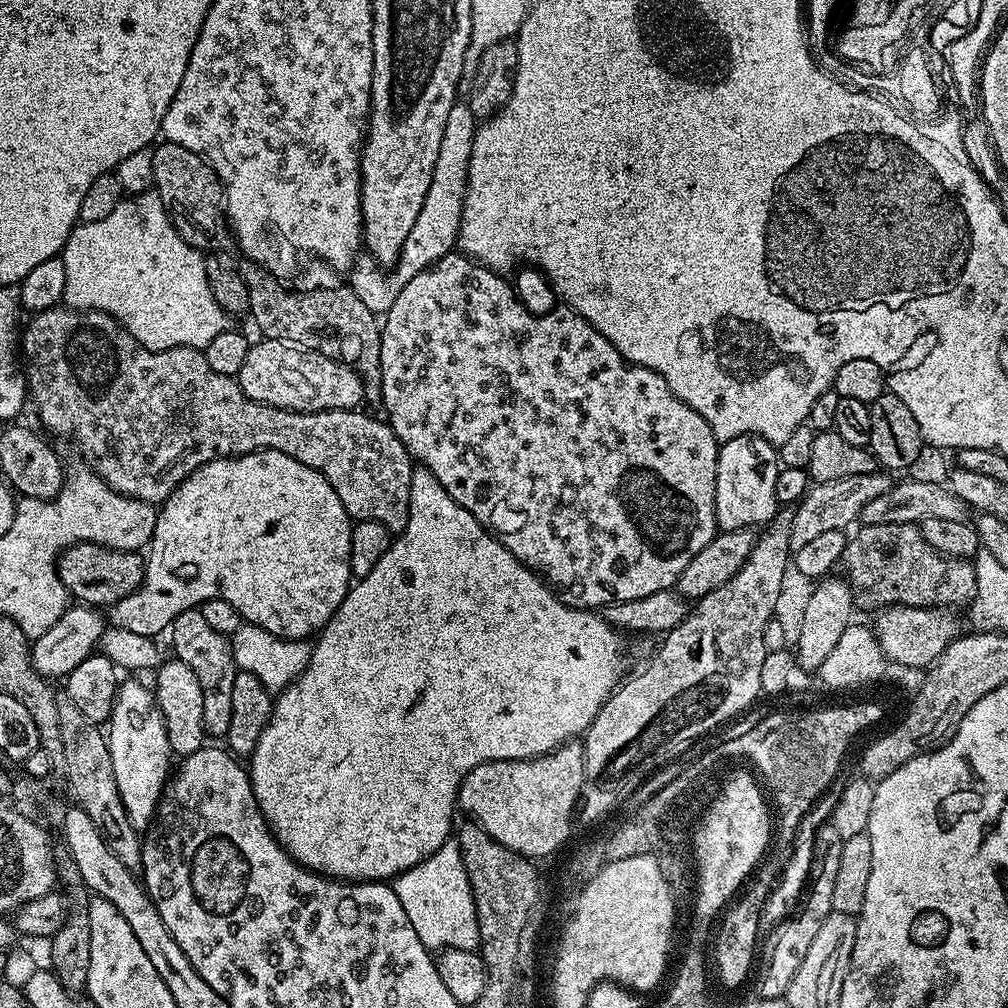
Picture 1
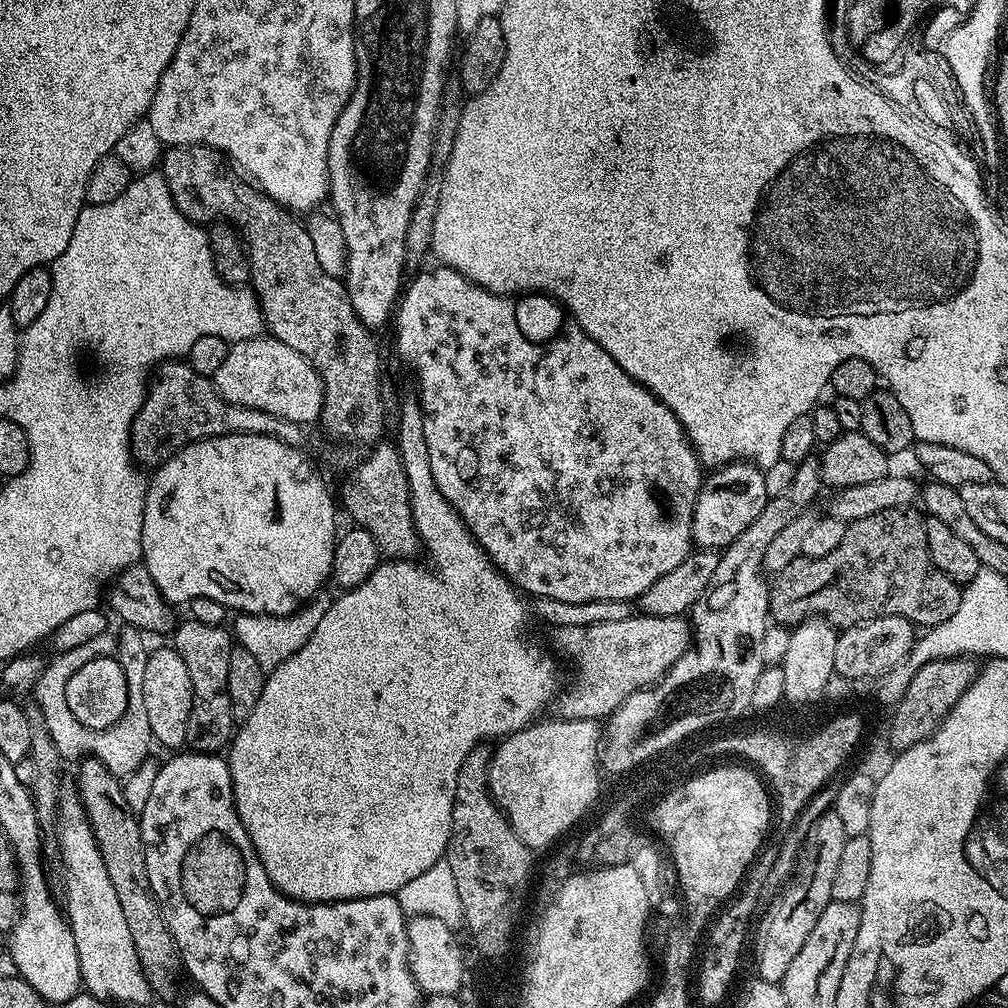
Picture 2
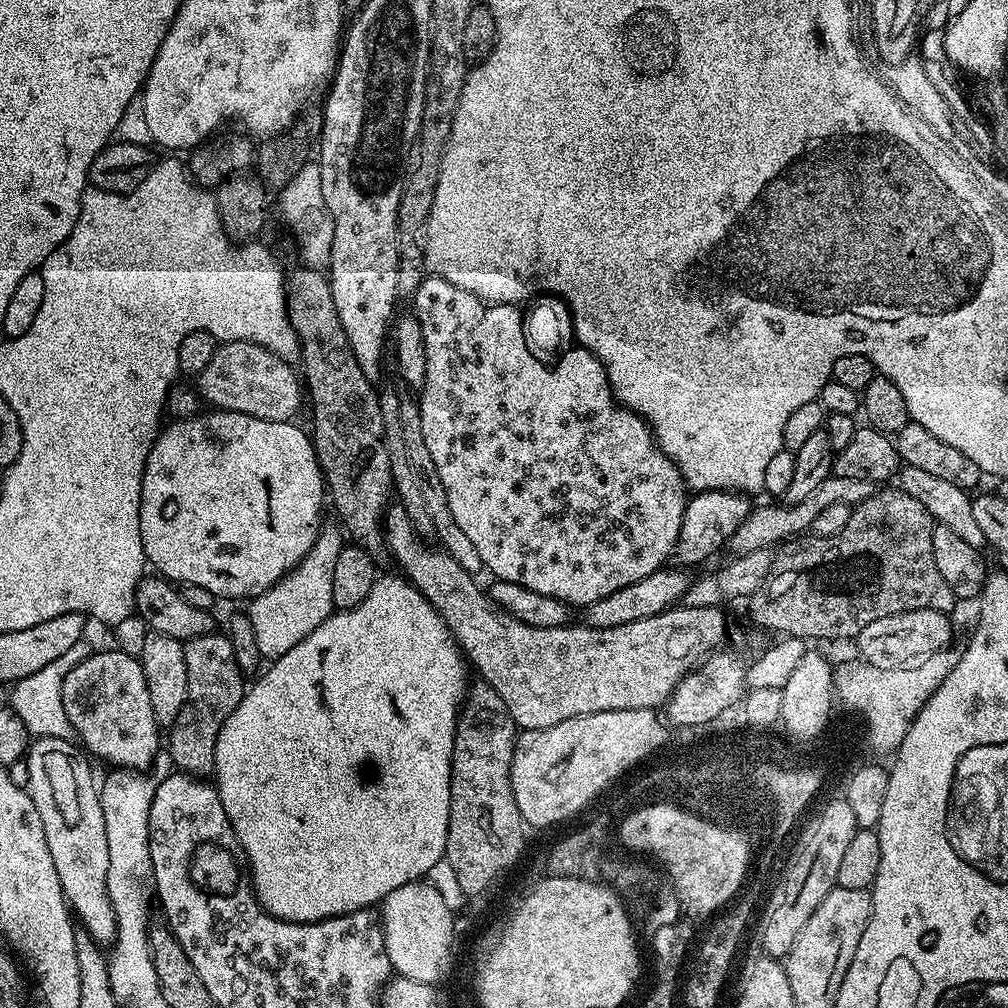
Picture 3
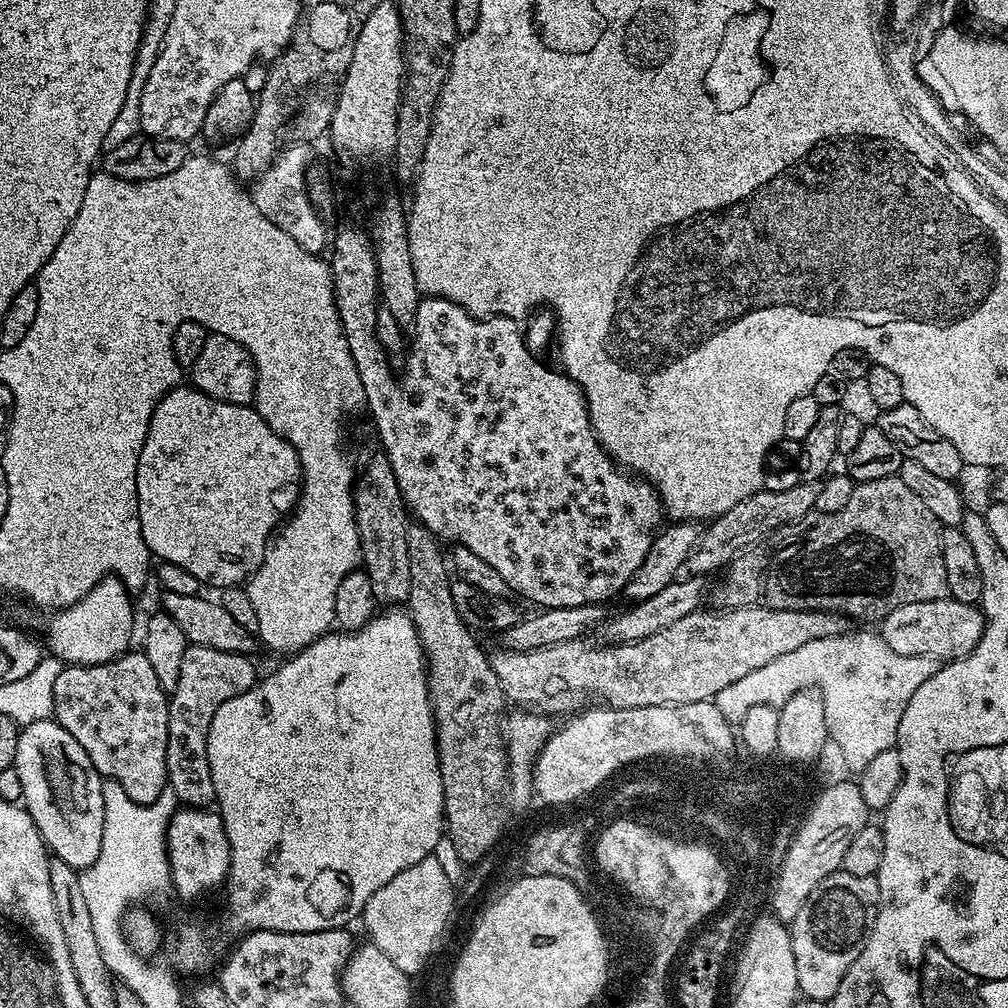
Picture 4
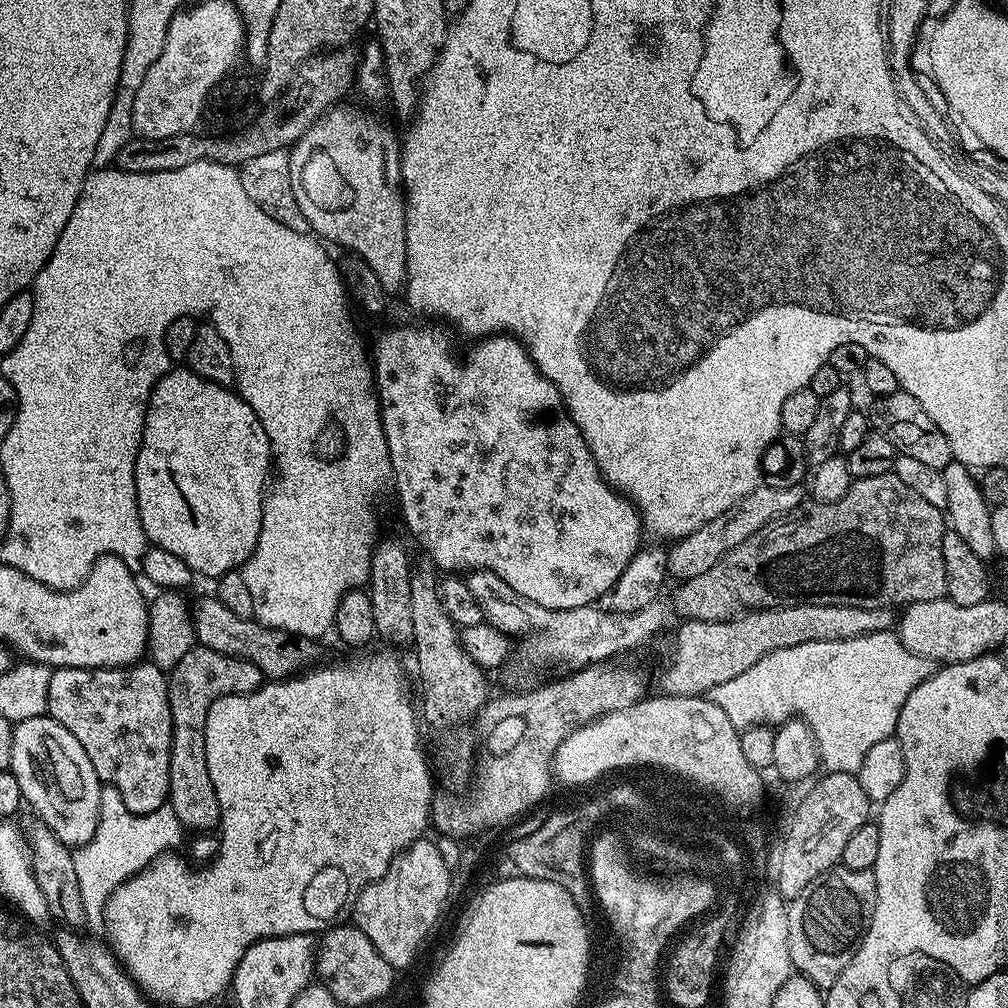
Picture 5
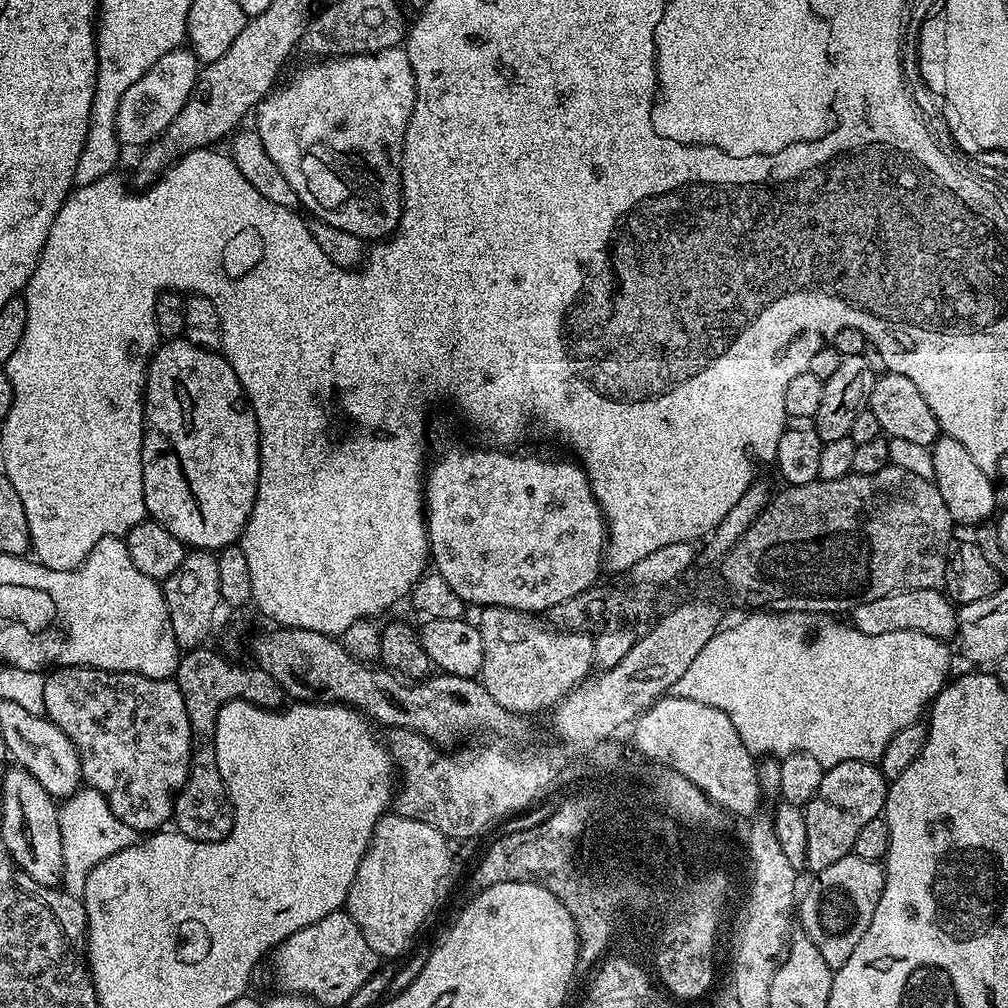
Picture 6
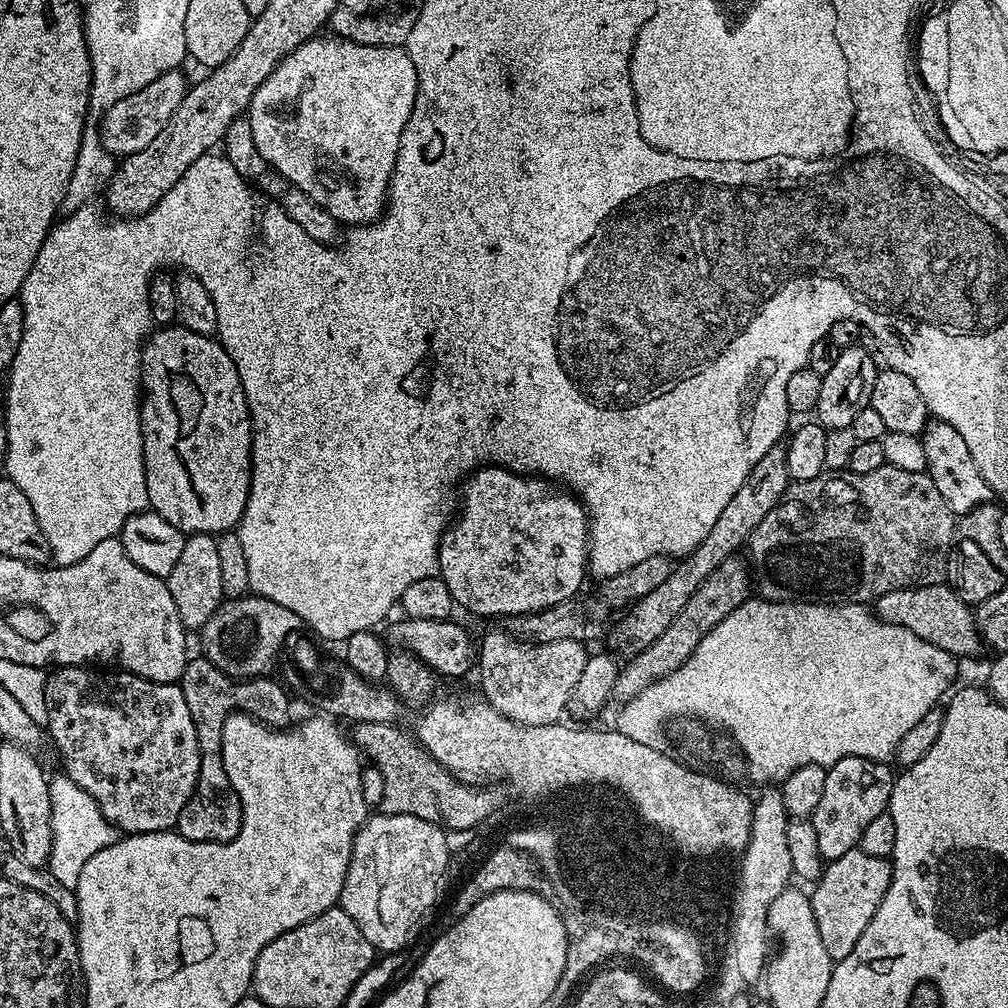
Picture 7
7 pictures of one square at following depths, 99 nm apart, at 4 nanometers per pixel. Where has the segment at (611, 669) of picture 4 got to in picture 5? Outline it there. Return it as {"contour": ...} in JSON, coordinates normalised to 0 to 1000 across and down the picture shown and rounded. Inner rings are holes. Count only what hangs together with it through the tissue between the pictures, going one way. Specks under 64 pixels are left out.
{"contour":[[[793,599],[783,603],[769,603],[766,611],[746,611],[738,619],[726,623],[698,623],[698,615],[687,615],[687,623],[674,624],[679,631],[679,647],[671,648],[666,686],[672,690],[690,690],[690,683],[705,686],[708,680],[724,676],[744,665],[768,643],[783,643],[796,637],[831,637],[868,627],[882,626],[891,611],[885,603],[852,603],[851,601],[808,601]]]}

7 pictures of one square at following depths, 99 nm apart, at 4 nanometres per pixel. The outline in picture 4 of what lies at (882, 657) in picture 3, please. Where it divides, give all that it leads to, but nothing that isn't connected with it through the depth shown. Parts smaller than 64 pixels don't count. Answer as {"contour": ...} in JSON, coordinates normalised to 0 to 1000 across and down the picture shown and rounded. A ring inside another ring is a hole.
{"contour":[[[943,593],[927,597],[903,597],[899,601],[891,601],[891,605],[883,605],[883,609],[872,616],[871,629],[887,645],[887,649],[896,651],[922,651],[930,657],[949,655],[974,633],[976,624],[976,608],[967,599],[955,599]]]}

